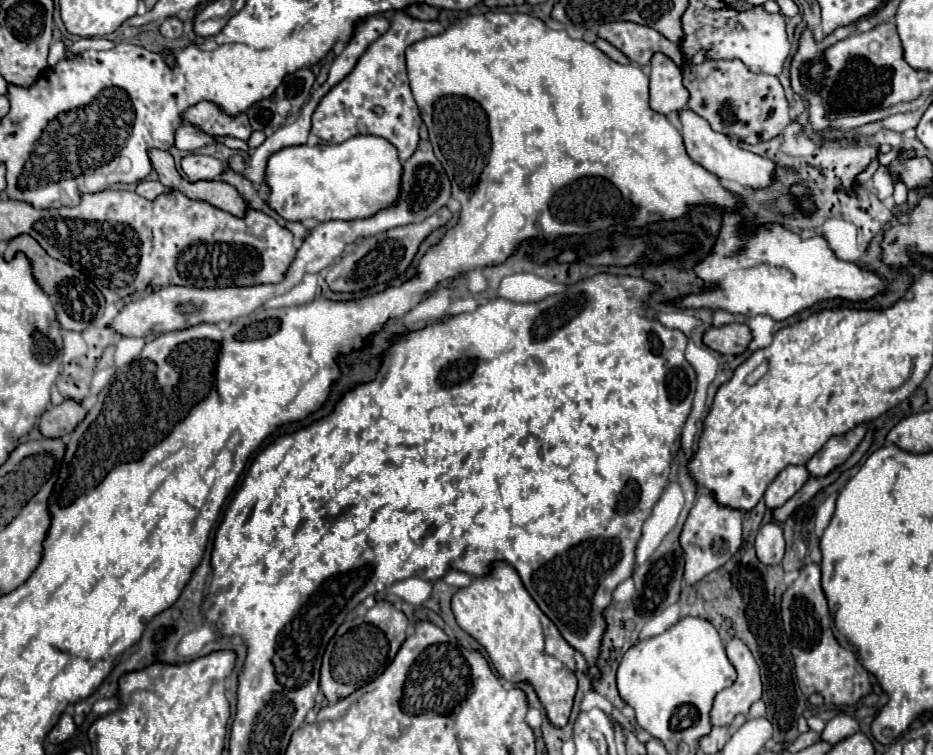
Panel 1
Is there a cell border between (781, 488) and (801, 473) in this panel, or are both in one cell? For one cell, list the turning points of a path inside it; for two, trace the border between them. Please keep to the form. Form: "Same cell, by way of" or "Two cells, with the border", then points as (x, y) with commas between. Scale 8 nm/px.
Same cell, by way of (790, 477)

